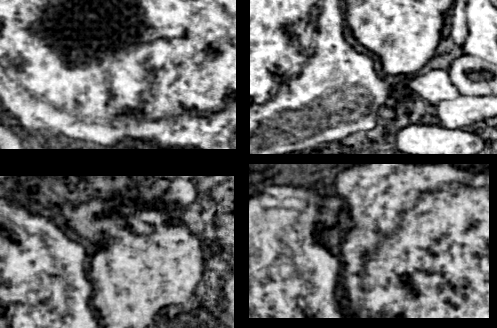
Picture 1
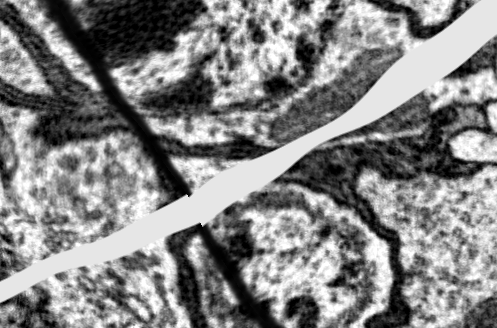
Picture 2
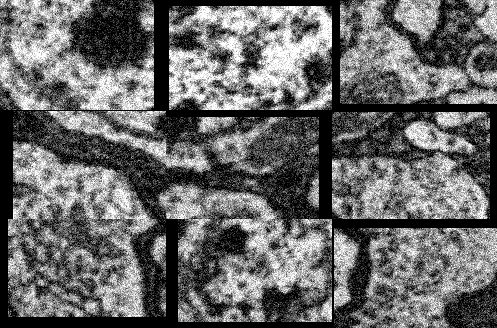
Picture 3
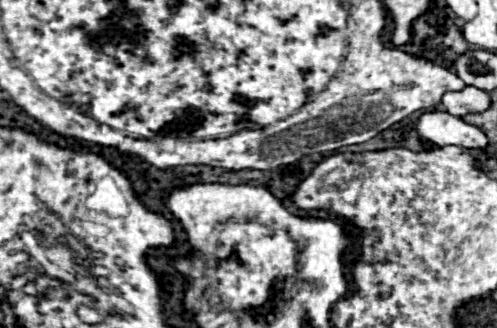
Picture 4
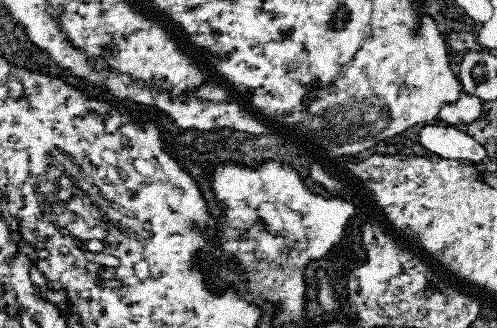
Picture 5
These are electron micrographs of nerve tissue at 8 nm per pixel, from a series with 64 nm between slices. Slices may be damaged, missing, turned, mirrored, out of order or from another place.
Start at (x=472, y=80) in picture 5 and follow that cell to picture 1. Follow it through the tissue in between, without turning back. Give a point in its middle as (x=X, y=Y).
(x=474, y=78)

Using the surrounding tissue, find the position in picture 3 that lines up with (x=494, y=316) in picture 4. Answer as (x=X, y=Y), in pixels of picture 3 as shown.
(x=496, y=316)

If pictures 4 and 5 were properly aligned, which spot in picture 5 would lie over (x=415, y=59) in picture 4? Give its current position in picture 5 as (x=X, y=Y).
(x=427, y=60)

